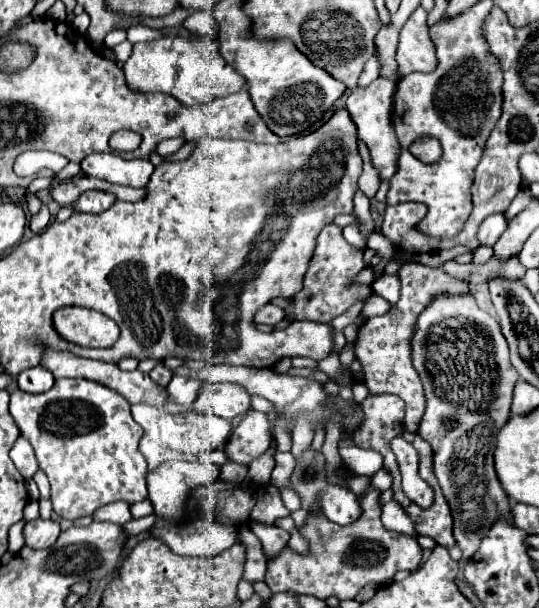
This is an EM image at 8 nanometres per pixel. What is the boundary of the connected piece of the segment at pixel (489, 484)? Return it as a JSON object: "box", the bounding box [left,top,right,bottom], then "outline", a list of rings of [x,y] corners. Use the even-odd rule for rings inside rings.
{"box":[412,294,518,558],"outline":[[[436,294],[432,304],[428,304],[422,314],[418,316],[418,322],[416,322],[416,330],[414,330],[414,336],[412,336],[412,364],[416,368],[416,372],[420,374],[420,380],[424,384],[424,394],[426,394],[426,412],[420,420],[420,428],[418,428],[418,434],[430,442],[432,450],[434,450],[434,474],[440,482],[440,488],[452,508],[452,516],[454,516],[454,538],[456,538],[456,544],[460,546],[462,550],[462,556],[464,558],[472,558],[472,554],[478,550],[480,546],[480,540],[482,536],[486,534],[486,528],[490,524],[494,524],[494,520],[500,516],[500,514],[510,514],[510,500],[496,476],[496,470],[494,470],[494,450],[496,450],[496,434],[500,432],[500,428],[508,422],[510,418],[510,404],[512,404],[512,390],[510,390],[510,384],[516,386],[518,382],[518,374],[516,374],[516,368],[510,364],[510,350],[508,350],[508,342],[500,330],[500,324],[494,316],[490,316],[488,312],[480,310],[474,296],[472,294]],[[456,396],[464,402],[456,404]]]}

